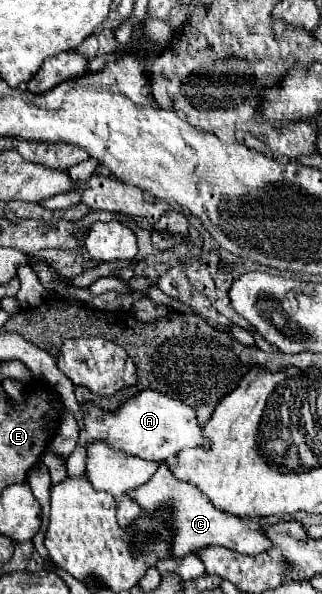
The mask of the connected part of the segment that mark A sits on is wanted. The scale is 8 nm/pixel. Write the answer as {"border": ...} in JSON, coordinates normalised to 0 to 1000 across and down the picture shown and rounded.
{"border":[[[447,657],[385,677],[366,694],[329,697],[292,680],[255,684],[261,694],[261,724],[248,727],[248,751],[273,744],[273,737],[323,737],[335,747],[398,758],[410,764],[435,764],[441,771],[497,771],[522,774],[547,768],[571,754],[634,754],[652,758],[652,744],[634,737],[634,721],[615,714],[609,690],[547,670]]]}

